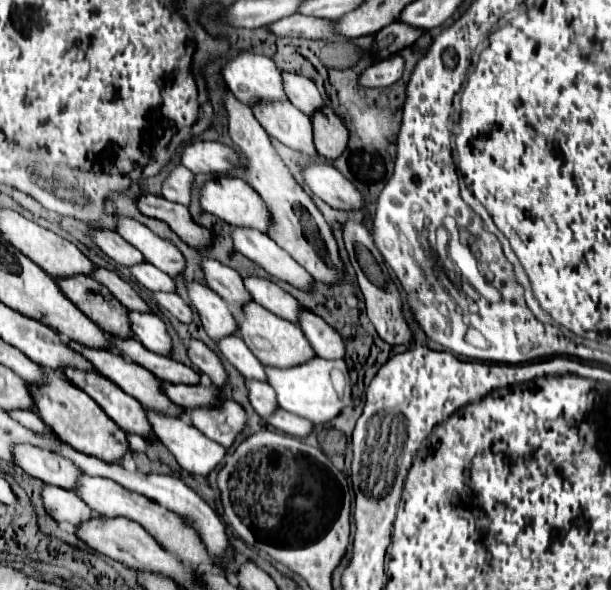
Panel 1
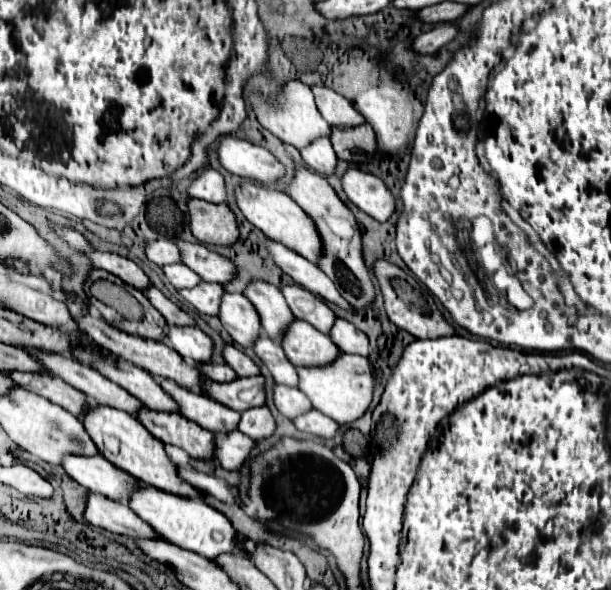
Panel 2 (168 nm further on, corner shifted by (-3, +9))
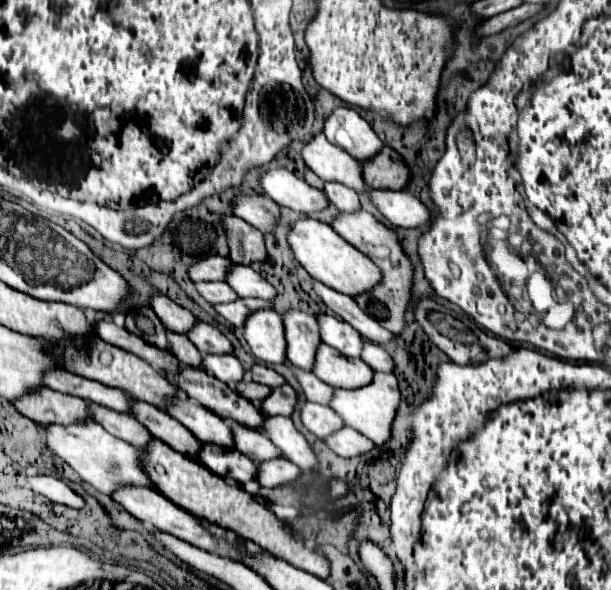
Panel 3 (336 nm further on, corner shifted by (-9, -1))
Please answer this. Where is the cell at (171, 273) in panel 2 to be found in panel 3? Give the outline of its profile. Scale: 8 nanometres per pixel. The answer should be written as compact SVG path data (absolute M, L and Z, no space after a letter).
M213 281L213 283L197 283L199 293L213 305L217 303L229 303L239 299L239 295L225 283L225 281Z

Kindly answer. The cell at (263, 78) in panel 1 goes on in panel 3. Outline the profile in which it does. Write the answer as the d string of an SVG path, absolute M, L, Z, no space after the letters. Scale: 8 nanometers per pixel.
M323 133L307 141L301 155L307 167L315 171L323 181L335 181L355 191L371 191L363 179L363 165L347 155L347 151L341 147L331 145Z

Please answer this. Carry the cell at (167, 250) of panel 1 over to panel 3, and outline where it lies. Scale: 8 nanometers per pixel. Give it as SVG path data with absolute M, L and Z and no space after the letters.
M235 265L225 281L237 291L239 297L257 297L267 301L277 297L277 289L267 279L263 279L259 273L245 265Z

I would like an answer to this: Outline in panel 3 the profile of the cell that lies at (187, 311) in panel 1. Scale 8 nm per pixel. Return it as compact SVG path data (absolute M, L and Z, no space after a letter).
M237 299L233 303L223 303L217 305L215 309L235 327L243 327L245 317L249 317L255 309L271 309L271 301L261 301L261 299Z

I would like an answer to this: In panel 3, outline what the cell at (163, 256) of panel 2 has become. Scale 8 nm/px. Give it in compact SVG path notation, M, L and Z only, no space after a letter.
M207 257L189 267L189 277L199 281L223 281L227 273L233 269L233 261L229 257Z

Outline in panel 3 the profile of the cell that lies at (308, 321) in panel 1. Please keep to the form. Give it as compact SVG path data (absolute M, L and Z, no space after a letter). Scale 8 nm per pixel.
M365 343L361 359L373 369L373 371L383 371L383 373L393 373L395 363L391 355L377 343Z

